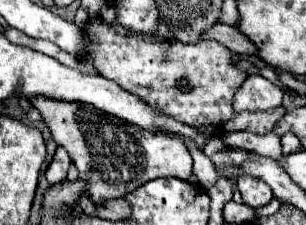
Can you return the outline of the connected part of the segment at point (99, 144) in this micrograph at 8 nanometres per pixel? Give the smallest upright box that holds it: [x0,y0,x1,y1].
[31,98,193,204]

